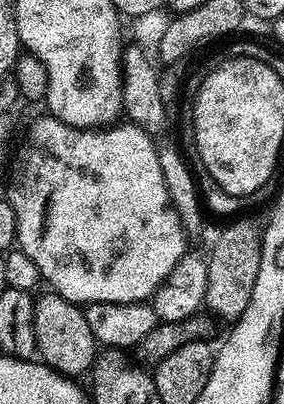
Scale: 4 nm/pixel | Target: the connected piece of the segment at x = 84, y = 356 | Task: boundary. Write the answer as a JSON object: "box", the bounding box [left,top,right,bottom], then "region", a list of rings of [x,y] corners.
{"box":[34,290,96,377],"region":[[[47,290],[45,294],[39,294],[34,300],[34,328],[37,354],[41,362],[67,377],[79,377],[78,375],[84,374],[85,371],[87,374],[94,365],[96,344],[92,337],[92,329],[88,329],[85,310],[54,291]]]}

